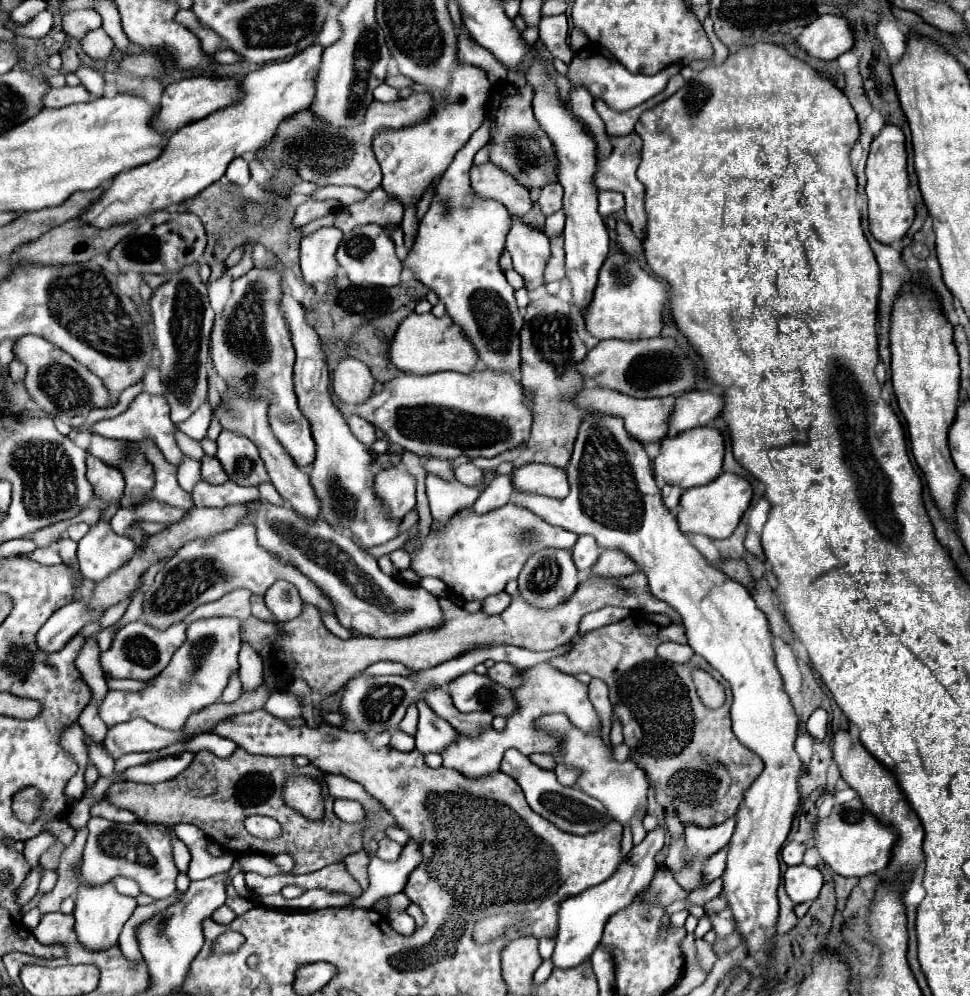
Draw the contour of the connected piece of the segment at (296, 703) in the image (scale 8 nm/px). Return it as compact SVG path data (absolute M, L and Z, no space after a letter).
M277 690L275 694L271 694L263 708L283 720L303 718L303 700L289 690Z

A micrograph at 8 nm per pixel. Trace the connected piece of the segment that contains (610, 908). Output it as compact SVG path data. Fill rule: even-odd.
M661 826L653 828L645 840L641 842L641 846L635 846L629 854L627 860L619 866L617 874L611 876L611 880L605 880L577 896L571 896L569 900L565 900L565 904L561 904L559 910L559 934L557 934L557 944L555 944L555 952L551 956L553 968L573 968L583 964L585 960L591 958L593 950L597 948L601 934L603 934L603 926L609 920L611 914L627 908L631 904L631 900L643 890L647 888L647 884L653 880L653 874L657 870L657 864L653 860L653 856L657 854L657 850L661 850L665 844L665 830Z

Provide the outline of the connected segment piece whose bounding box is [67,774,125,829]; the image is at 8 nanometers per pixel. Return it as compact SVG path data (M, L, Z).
M115 774L115 776L111 776L111 778L101 776L101 778L93 784L93 788L87 788L87 792L84 793L83 797L73 805L67 816L69 824L74 829L86 826L91 817L91 806L105 796L105 790L107 790L113 782L123 782L123 780L125 780L125 776L121 776L121 774Z

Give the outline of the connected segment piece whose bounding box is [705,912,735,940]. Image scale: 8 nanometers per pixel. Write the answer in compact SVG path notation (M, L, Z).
M705 912L713 924L713 930L717 934L717 940L725 940L733 930L735 930L735 920L729 916L729 918L723 918L721 914L717 912Z

